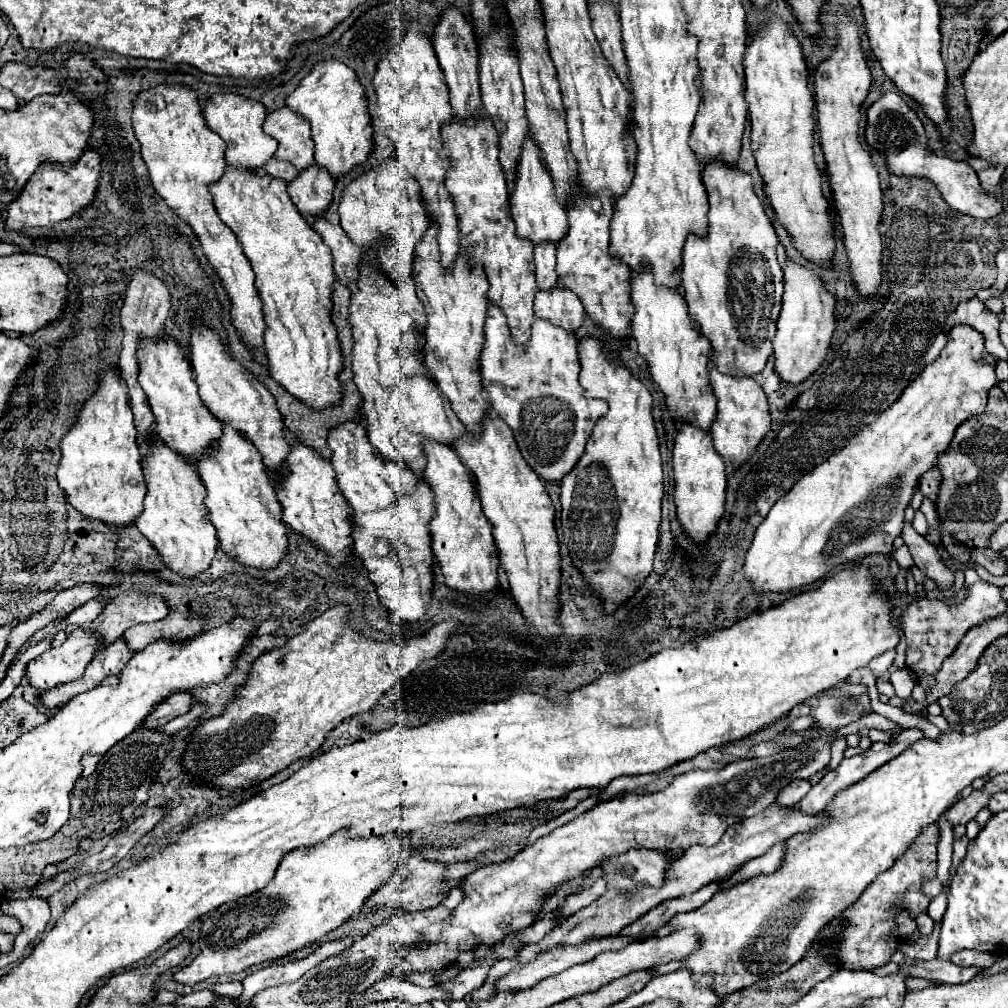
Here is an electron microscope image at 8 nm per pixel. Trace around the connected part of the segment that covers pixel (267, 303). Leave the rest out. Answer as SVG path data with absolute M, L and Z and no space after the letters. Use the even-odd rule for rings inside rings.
M225 166L225 172L219 180L209 184L209 192L213 196L213 204L217 208L219 218L235 232L237 240L243 246L245 256L249 258L255 272L255 288L259 290L259 298L263 302L265 314L265 352L269 358L269 370L273 378L287 388L293 396L301 398L305 404L313 408L325 408L335 404L341 396L337 374L341 372L341 348L337 342L337 330L329 318L331 310L331 284L335 280L333 258L329 246L323 244L321 236L309 226L309 222L301 216L287 194L285 180L265 174L263 170L245 170L241 166L233 168Z

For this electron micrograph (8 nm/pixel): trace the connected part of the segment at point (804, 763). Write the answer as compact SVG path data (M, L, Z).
M861 682L837 684L829 694L817 700L809 716L813 720L811 730L817 732L819 738L805 738L797 746L783 748L769 758L745 758L729 762L723 768L679 774L659 792L627 792L621 798L603 800L593 810L555 828L513 858L501 864L481 866L465 878L465 898L453 910L453 924L469 928L479 938L479 944L493 946L505 937L500 924L515 924L517 930L529 926L547 894L553 894L559 884L599 866L601 860L613 854L621 854L629 848L687 850L693 844L717 844L727 826L765 810L775 802L781 788L793 780L809 780L823 770L831 760L831 744L839 738L837 730L859 720L865 708L871 708L867 686Z

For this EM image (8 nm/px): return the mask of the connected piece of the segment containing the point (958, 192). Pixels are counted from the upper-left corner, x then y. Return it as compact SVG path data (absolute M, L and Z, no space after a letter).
M885 92L875 104L867 108L865 142L885 158L887 172L901 178L923 178L939 188L941 198L961 214L975 218L993 218L1003 212L1001 202L995 196L983 192L975 170L967 162L951 160L949 156L939 156L927 146L927 134L917 112L895 92Z

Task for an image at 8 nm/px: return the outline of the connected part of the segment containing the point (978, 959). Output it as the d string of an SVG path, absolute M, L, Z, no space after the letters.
M963 950L951 956L951 962L959 966L977 966L977 968L989 968L993 966L995 958L989 952L979 952L979 950Z

